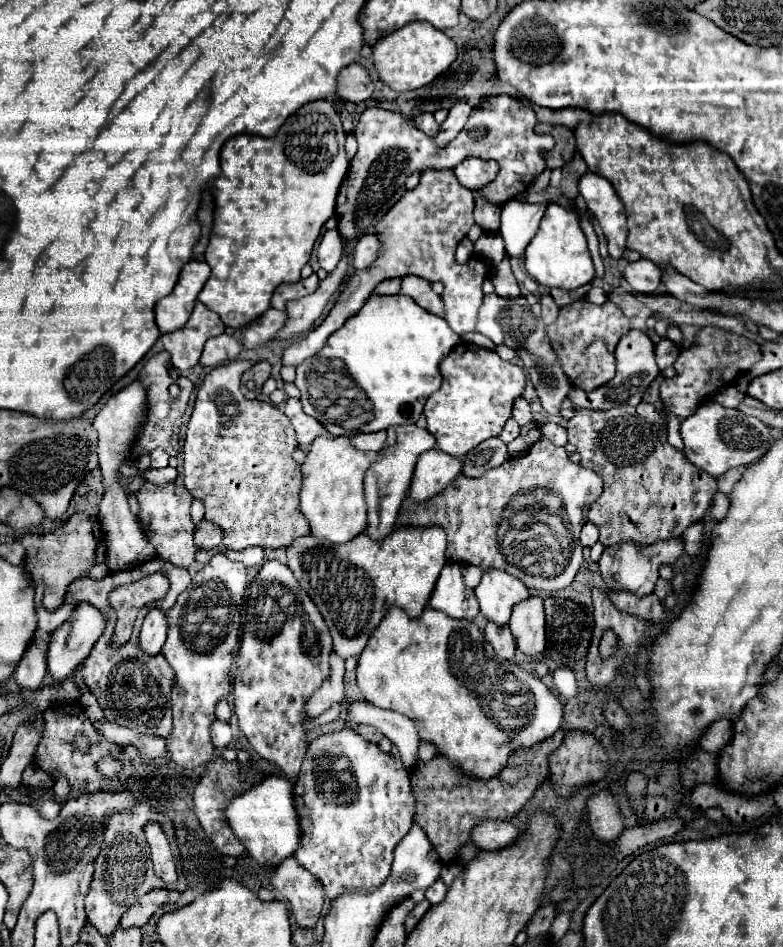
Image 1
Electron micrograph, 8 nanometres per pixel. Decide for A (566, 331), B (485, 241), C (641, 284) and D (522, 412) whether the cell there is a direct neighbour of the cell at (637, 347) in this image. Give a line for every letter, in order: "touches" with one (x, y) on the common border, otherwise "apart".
A: touches (614, 373)
B: apart
C: apart
D: apart

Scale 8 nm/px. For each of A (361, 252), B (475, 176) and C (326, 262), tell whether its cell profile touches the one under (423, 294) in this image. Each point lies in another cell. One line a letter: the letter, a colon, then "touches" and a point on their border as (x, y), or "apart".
A: apart
B: apart
C: apart

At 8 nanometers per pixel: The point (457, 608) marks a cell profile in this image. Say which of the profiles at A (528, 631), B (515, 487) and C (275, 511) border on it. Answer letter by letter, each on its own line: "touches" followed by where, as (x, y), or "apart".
A: apart
B: touches (454, 562)
C: apart

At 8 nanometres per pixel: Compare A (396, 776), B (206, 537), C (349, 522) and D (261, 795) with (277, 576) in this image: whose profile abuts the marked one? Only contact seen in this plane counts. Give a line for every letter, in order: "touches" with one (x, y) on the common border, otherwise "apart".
A: touches (301, 764)
B: apart
C: apart
D: touches (286, 778)

